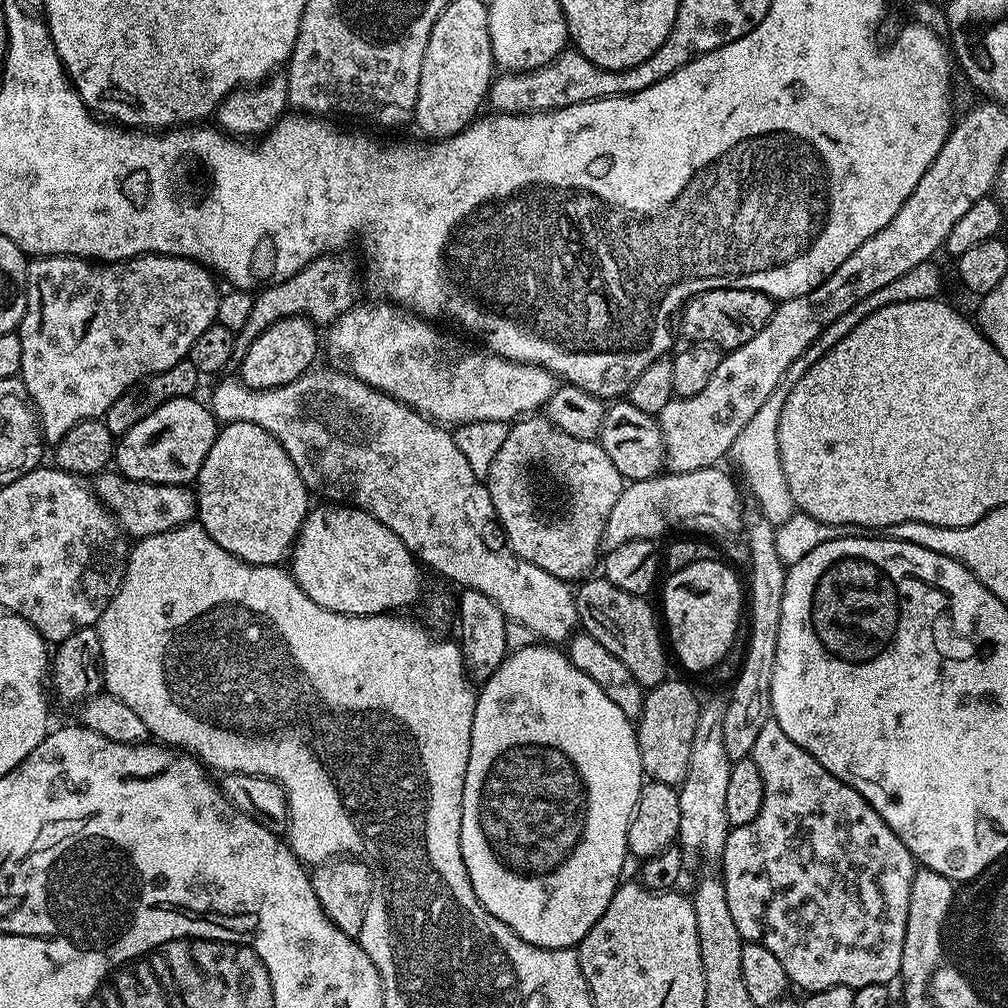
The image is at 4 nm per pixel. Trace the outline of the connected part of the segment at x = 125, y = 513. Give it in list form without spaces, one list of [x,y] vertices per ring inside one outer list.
[[[105,470],[95,477],[94,491],[98,499],[115,516],[124,532],[132,538],[162,534],[180,524],[193,523],[196,516],[193,489],[182,484],[138,482],[120,475],[119,471]]]

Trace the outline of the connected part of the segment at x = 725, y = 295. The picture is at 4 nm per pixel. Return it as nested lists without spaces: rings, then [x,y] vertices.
[[[715,288],[699,292],[685,303],[678,316],[678,332],[685,336],[685,341],[697,344],[715,344],[721,350],[731,350],[748,342],[766,324],[772,316],[774,300],[769,293],[755,288]]]

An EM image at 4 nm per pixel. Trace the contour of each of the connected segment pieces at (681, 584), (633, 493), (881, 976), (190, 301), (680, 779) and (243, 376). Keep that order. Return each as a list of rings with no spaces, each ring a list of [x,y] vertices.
[[[722,560],[690,562],[690,566],[682,566],[682,570],[671,573],[664,584],[662,624],[666,629],[666,640],[671,655],[676,655],[688,672],[710,671],[731,650],[736,631],[742,628],[740,607],[743,609],[746,604],[742,580]]]
[[[713,466],[689,472],[669,471],[645,480],[625,483],[610,518],[602,530],[600,547],[605,553],[631,540],[655,541],[656,536],[676,528],[679,524],[696,524],[701,537],[716,538],[727,532],[741,531],[746,508],[740,505],[740,492],[736,484],[723,472],[723,467]]]
[[[769,718],[766,726],[762,726],[750,758],[758,766],[758,774],[762,774],[762,810],[758,818],[754,818],[754,822],[729,831],[722,857],[726,906],[730,906],[730,915],[734,918],[734,926],[738,926],[741,940],[766,946],[766,950],[770,950],[770,954],[774,954],[774,958],[782,962],[789,981],[795,987],[797,984],[798,987],[804,988],[805,993],[830,990],[830,986],[850,986],[857,989],[871,984],[891,985],[899,977],[902,966],[902,942],[906,938],[906,918],[910,914],[910,882],[914,882],[914,874],[918,867],[912,859],[910,850],[906,850],[898,834],[894,834],[894,830],[890,830],[890,826],[882,822],[882,818],[868,805],[866,798],[862,798],[862,794],[846,786],[846,782],[834,778],[834,774],[830,774],[830,770],[826,770],[814,757],[806,754],[802,746],[790,742],[790,738],[786,738],[782,726],[778,726],[776,719]]]
[[[38,256],[29,259],[26,314],[18,329],[22,346],[22,362],[18,376],[23,380],[26,390],[30,394],[32,404],[36,408],[36,415],[40,417],[40,430],[43,439],[49,445],[56,445],[64,437],[66,430],[70,430],[70,426],[78,426],[78,422],[83,420],[103,418],[109,406],[118,402],[122,393],[130,386],[137,384],[143,376],[170,370],[170,366],[185,359],[190,346],[194,346],[198,334],[202,334],[202,330],[206,330],[206,326],[216,323],[221,293],[216,292],[215,282],[217,283],[213,273],[205,265],[198,264],[194,260],[184,260],[180,256],[136,256],[132,260],[111,262],[83,260],[81,256]]]
[[[665,678],[658,686],[645,691],[642,714],[634,727],[645,777],[679,786],[683,784],[690,766],[690,745],[694,742],[702,700],[696,697],[695,690],[686,681],[672,679]]]
[[[291,316],[274,322],[239,357],[240,372],[239,379],[243,380],[246,386],[254,390],[270,390],[278,386],[286,386],[294,382],[305,372],[313,367],[316,360],[316,351],[322,348],[322,340],[316,337],[317,325],[313,324],[307,316]]]

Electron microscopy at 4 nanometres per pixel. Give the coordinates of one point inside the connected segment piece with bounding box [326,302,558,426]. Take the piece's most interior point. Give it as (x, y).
(402, 354)

